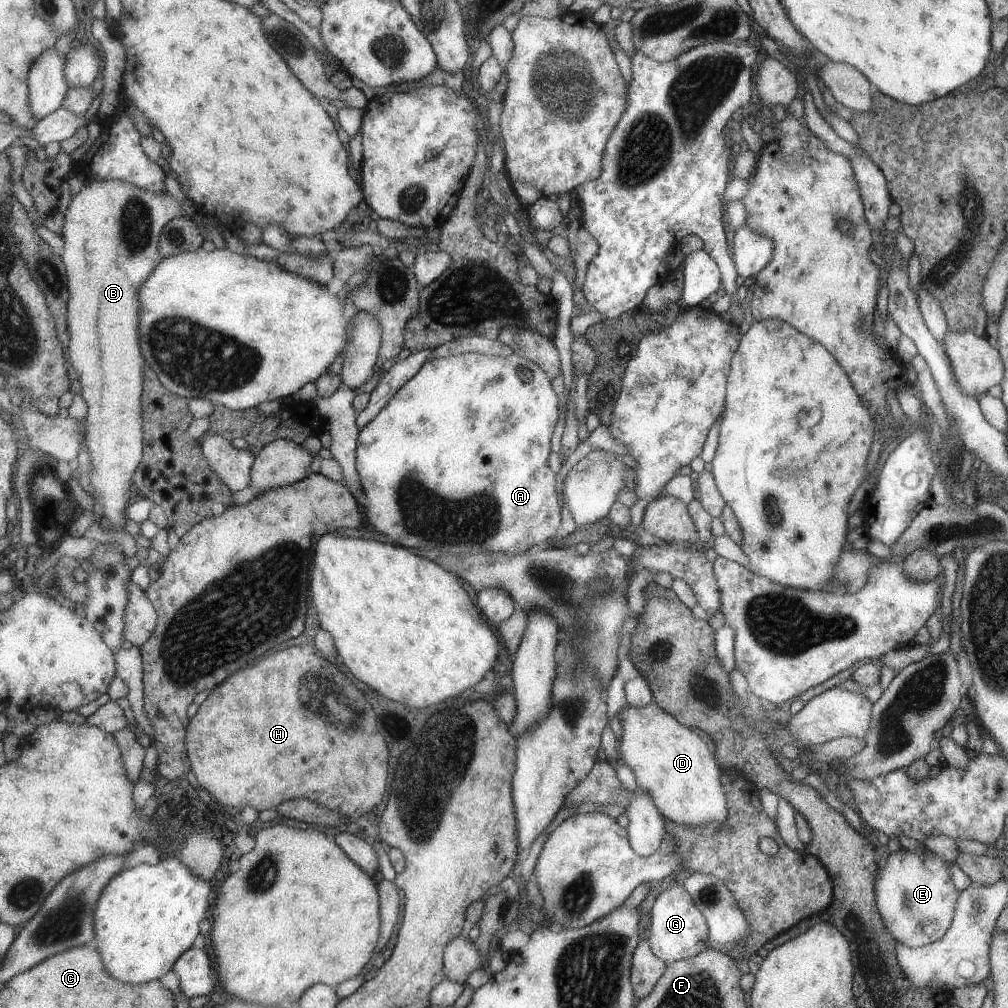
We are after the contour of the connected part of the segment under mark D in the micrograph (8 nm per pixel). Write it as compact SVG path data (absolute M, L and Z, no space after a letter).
M655 702L642 707L623 706L619 720L622 729L616 743L618 762L631 769L637 788L646 791L663 820L685 828L711 821L721 823L727 809L720 768L697 732L693 734Z

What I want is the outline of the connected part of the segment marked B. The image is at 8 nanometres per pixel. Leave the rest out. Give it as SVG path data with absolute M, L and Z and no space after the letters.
M91 179L86 180L80 191L72 197L69 208L64 218L63 239L65 240L65 248L61 256L68 270L68 279L70 280L70 306L68 310L68 326L71 335L71 342L67 348L69 361L75 370L79 373L79 382L81 382L81 396L87 402L87 416L84 424L86 430L86 442L89 456L92 462L92 474L90 475L90 483L94 487L93 496L100 498L102 506L101 517L106 517L111 522L111 527L107 530L110 534L112 530L122 531L123 524L127 524L128 519L125 518L125 508L129 506L129 498L132 494L136 494L135 486L132 484L135 471L138 469L140 458L142 457L142 419L141 419L141 394L144 390L141 385L143 374L141 372L141 364L145 362L141 354L139 346L139 287L146 278L153 272L155 266L163 257L158 253L158 238L161 236L163 228L175 217L190 216L195 214L197 210L195 204L189 199L183 198L180 202L173 199L171 195L163 191L148 191L140 186L123 182L119 179Z

